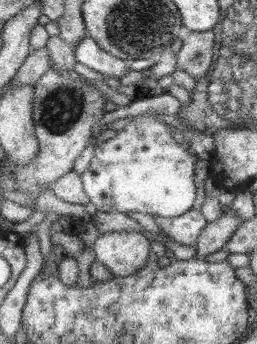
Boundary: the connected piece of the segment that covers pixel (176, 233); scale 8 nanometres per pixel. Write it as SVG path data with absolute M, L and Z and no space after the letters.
M191 209L186 214L167 218L151 214L159 228L172 240L183 246L195 246L199 233L207 226L208 221L200 209Z

